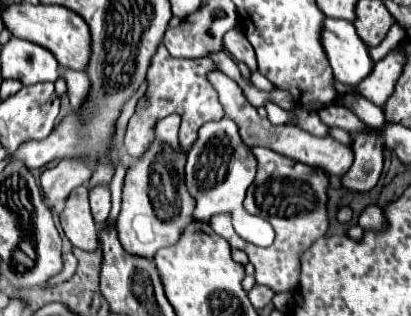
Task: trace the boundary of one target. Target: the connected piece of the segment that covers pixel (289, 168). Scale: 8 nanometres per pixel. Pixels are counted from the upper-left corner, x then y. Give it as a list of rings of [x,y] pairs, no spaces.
[[[254,147],[258,157],[258,175],[254,185],[248,189],[244,199],[244,209],[254,215],[262,215],[276,231],[276,239],[270,247],[256,247],[242,241],[240,235],[232,229],[230,213],[216,213],[210,217],[210,227],[224,237],[230,247],[238,247],[246,251],[250,263],[256,267],[256,283],[272,287],[276,293],[290,291],[298,285],[300,279],[300,257],[304,251],[312,247],[312,243],[326,235],[330,225],[328,219],[328,187],[330,175],[322,167],[312,167],[290,159],[286,155],[278,155],[268,147]]]

